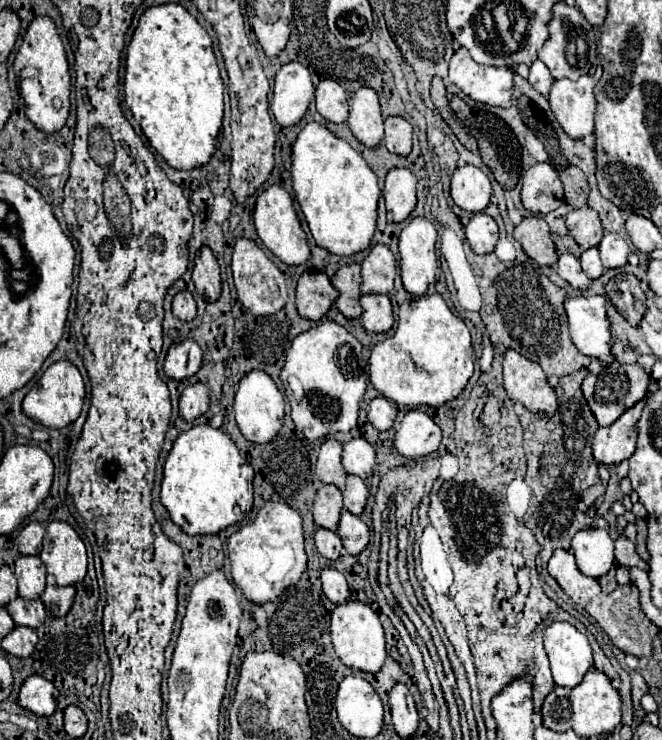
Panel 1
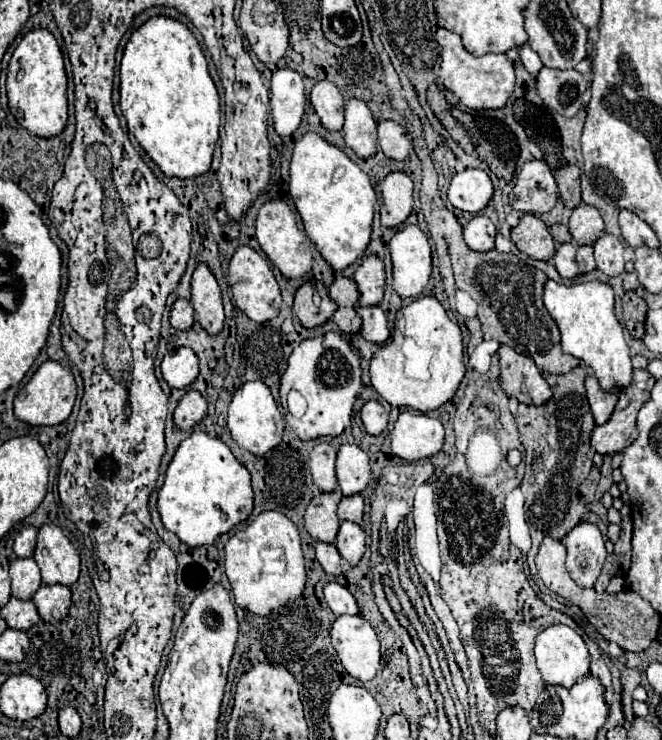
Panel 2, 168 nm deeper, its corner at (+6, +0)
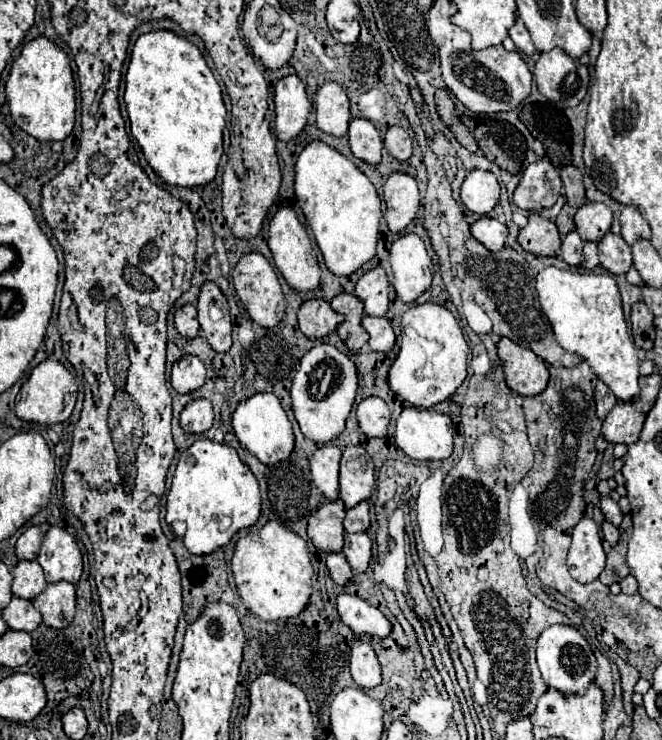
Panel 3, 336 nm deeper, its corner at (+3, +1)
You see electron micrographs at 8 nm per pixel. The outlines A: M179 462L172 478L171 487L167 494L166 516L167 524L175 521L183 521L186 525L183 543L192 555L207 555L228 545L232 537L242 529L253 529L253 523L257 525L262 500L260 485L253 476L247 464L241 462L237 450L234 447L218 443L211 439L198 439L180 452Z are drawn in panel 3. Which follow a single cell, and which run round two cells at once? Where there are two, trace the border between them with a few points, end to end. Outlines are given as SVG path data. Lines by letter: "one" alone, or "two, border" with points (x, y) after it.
A: one

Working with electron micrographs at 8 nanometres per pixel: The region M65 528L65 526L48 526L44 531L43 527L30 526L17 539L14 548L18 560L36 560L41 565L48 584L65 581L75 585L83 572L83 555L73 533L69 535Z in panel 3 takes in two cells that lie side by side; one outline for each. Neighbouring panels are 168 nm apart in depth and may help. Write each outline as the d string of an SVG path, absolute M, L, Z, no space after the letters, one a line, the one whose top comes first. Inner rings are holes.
M33 525L26 530L17 539L14 552L18 560L37 560L44 529L43 527Z
M48 526L43 531L40 552L38 552L36 561L41 565L48 584L65 581L75 585L83 572L83 555L77 546L73 533L69 535L65 528L65 526Z

